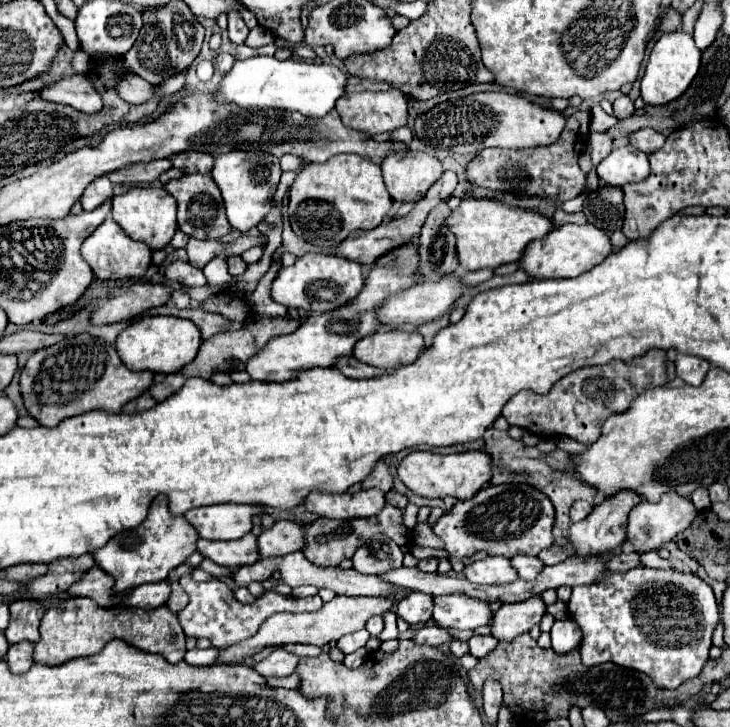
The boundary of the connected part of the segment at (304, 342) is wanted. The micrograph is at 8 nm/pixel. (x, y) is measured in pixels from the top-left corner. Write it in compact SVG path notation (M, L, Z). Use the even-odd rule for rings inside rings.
M411 242L381 256L375 262L375 266L369 270L365 288L359 292L359 296L353 302L349 302L343 308L337 308L333 312L309 316L295 332L271 338L261 348L261 352L257 352L247 362L245 372L251 376L251 380L285 382L285 380L297 376L301 370L307 370L311 366L333 366L333 360L337 356L351 356L357 340L379 330L381 324L375 318L375 308L379 308L381 302L387 296L391 296L393 292L411 288L417 282L417 264L419 264L417 246Z

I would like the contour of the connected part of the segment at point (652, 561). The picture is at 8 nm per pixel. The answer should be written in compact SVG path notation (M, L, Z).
M655 550L653 552L645 552L645 554L639 554L639 560L643 566L649 566L649 568L659 568L659 570L667 570L667 568L675 568L669 560L663 560Z

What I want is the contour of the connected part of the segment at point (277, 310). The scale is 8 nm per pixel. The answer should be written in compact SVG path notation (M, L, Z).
M273 262L271 268L267 270L267 274L261 276L261 280L259 280L257 290L253 292L253 296L249 298L251 308L253 308L257 314L271 316L271 318L275 318L275 316L287 316L287 308L281 306L281 304L275 304L275 302L271 300L271 296L269 296L271 282L273 282L275 274L279 272L279 268L281 268L281 264L275 264L275 262Z

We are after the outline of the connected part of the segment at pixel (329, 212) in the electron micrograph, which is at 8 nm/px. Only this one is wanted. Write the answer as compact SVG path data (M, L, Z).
M337 154L323 164L307 164L289 188L293 232L325 250L341 244L353 230L373 230L379 226L391 204L381 168L357 154Z

